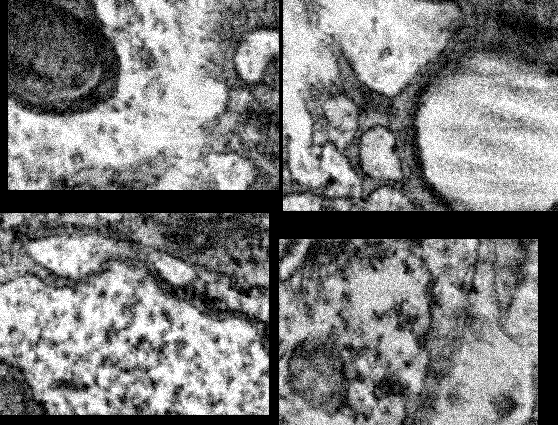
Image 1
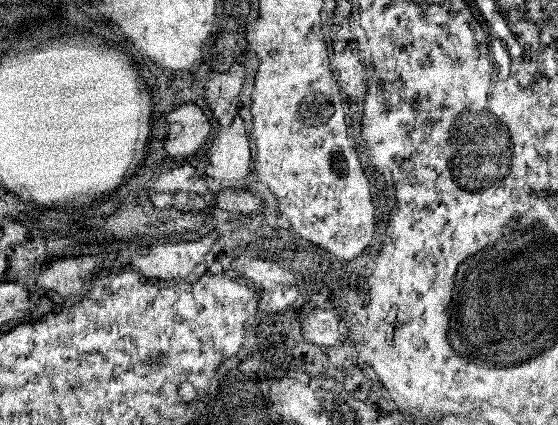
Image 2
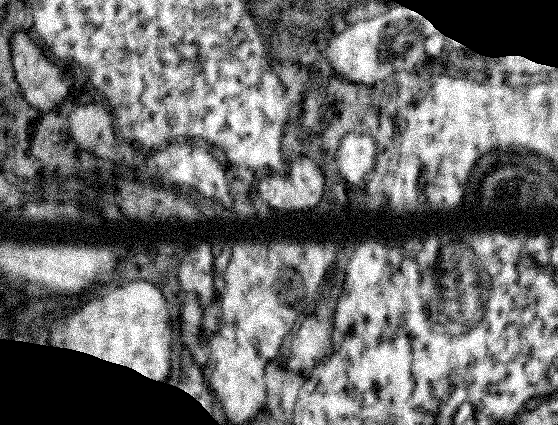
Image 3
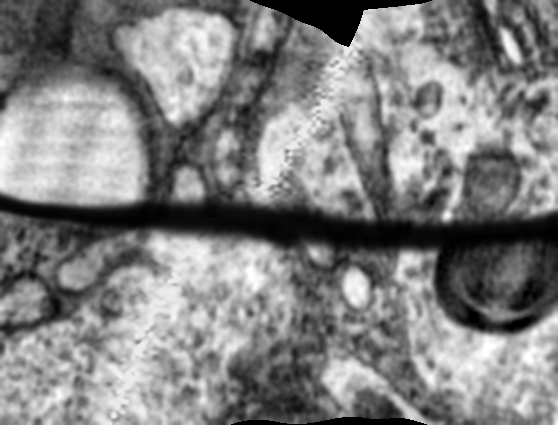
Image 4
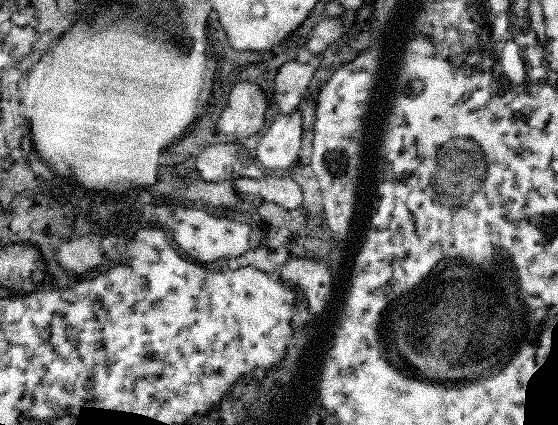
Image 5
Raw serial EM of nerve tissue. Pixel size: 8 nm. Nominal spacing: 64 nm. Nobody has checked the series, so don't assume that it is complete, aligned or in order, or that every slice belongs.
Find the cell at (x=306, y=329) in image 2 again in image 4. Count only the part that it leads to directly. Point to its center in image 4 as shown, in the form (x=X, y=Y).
(x=357, y=284)

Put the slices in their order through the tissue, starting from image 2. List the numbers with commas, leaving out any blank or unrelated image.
2, 3, 1, 5, 4

